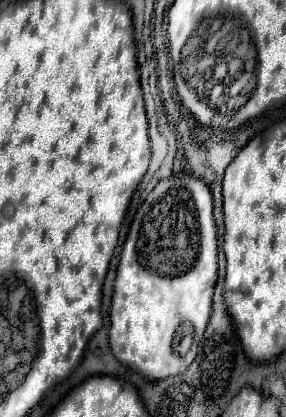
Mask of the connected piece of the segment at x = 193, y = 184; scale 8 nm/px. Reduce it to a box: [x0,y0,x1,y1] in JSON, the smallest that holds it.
[111,176,217,380]

